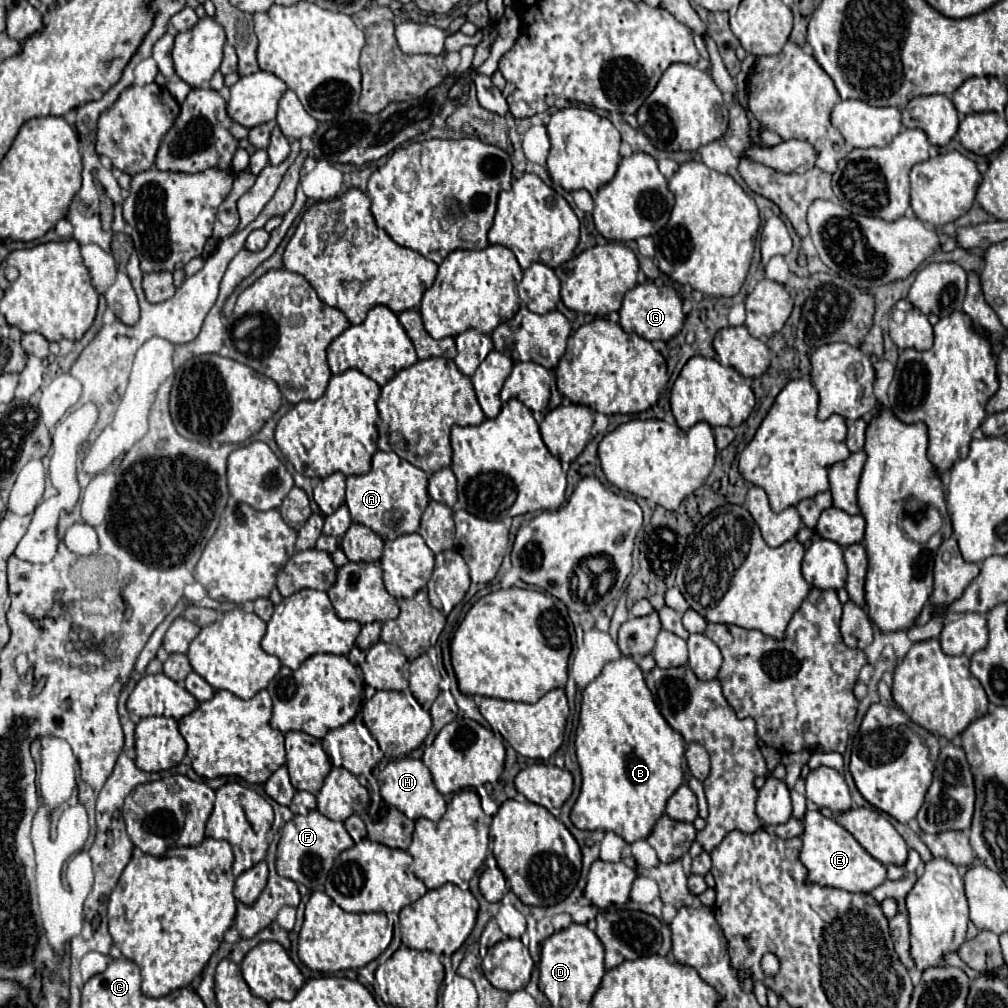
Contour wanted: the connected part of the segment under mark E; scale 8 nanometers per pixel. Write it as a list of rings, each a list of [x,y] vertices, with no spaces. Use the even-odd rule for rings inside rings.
[[[816,808],[808,810],[804,816],[806,832],[802,836],[802,852],[800,862],[808,868],[810,880],[828,886],[828,888],[840,888],[846,892],[872,892],[886,880],[886,866],[872,858],[858,842],[856,838],[842,828],[836,820],[822,816]]]

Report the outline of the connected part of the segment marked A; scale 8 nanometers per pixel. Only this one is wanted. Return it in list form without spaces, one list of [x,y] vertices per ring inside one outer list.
[[[378,450],[372,456],[372,470],[368,474],[348,476],[348,482],[346,482],[346,506],[350,508],[350,514],[352,514],[354,522],[368,526],[376,534],[380,534],[384,540],[394,540],[394,538],[398,538],[402,534],[412,534],[412,532],[416,532],[420,528],[422,512],[426,510],[426,504],[430,502],[426,484],[428,484],[426,472],[412,466],[408,460],[402,460],[394,452]]]

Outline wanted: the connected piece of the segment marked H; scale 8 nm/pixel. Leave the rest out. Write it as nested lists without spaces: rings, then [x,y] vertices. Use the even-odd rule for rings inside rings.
[[[400,758],[400,760],[388,762],[388,766],[380,772],[378,782],[380,782],[382,798],[384,798],[390,806],[394,806],[394,808],[398,808],[400,812],[404,812],[410,820],[418,820],[418,818],[440,820],[442,814],[446,812],[446,800],[444,800],[444,796],[434,788],[432,776],[430,776],[428,768],[422,764],[421,759]]]

